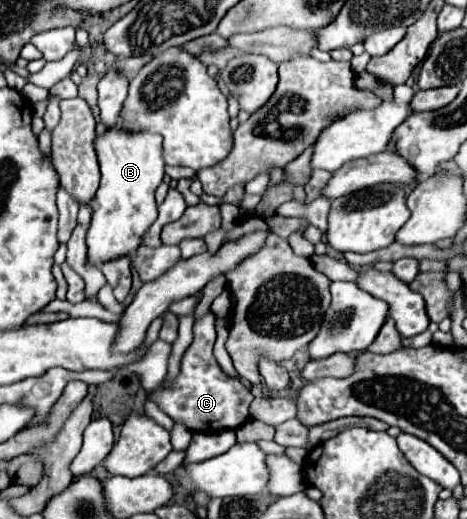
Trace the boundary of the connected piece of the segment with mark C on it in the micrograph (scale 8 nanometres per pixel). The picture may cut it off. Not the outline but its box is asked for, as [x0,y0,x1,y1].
[150,311,252,433]

